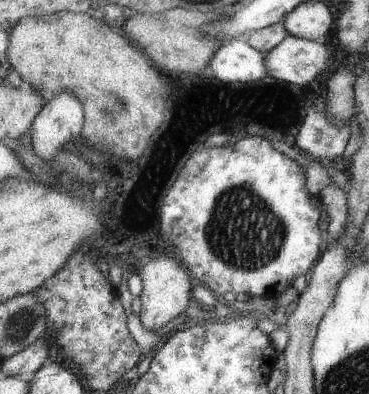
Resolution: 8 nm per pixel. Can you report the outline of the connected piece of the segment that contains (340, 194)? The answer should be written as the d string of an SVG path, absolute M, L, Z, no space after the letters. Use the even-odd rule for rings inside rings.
M326 184L318 194L319 200L324 204L326 214L329 217L326 228L327 242L336 240L338 236L344 236L346 230L347 204L346 191L338 186Z

